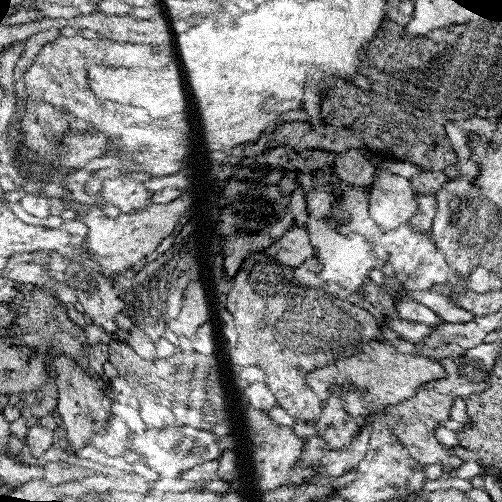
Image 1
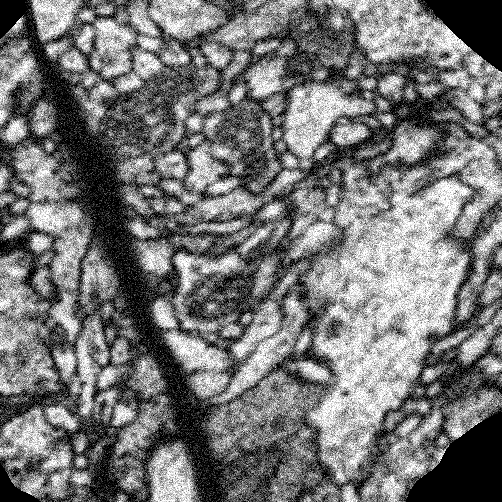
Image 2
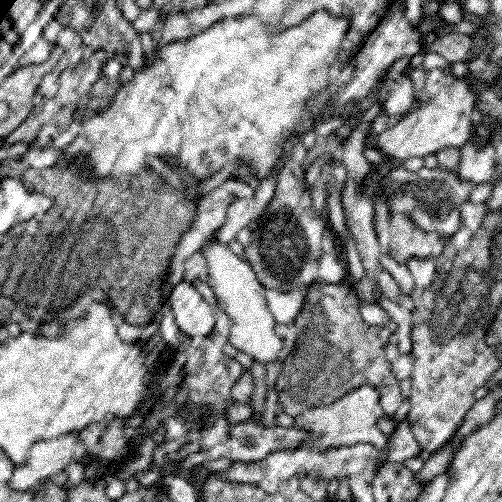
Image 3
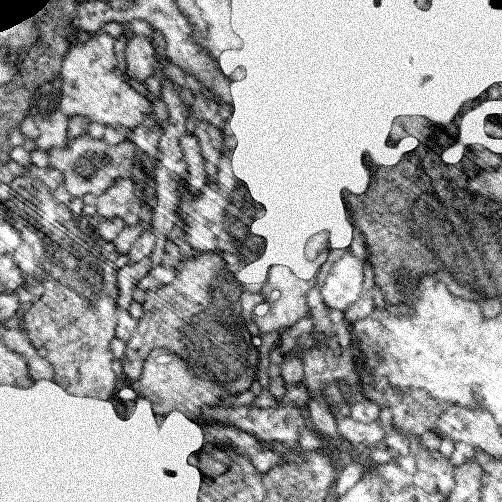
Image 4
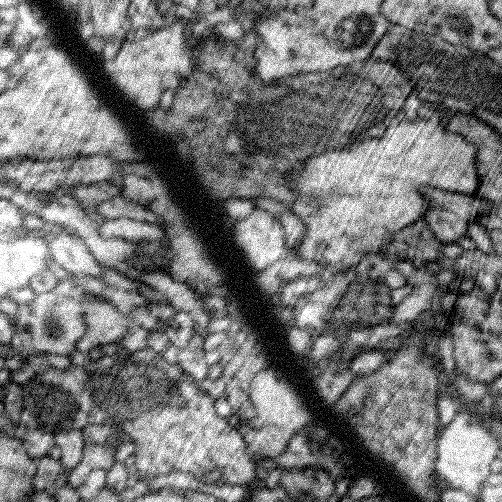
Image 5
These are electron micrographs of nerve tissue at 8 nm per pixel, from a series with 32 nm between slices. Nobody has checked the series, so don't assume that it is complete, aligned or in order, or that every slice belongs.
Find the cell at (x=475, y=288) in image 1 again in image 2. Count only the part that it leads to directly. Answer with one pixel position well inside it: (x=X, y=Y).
(x=123, y=413)

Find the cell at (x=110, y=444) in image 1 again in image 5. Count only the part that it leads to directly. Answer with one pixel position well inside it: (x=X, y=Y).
(x=48, y=472)

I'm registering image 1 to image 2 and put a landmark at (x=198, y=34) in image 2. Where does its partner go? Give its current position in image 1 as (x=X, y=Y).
(x=91, y=383)

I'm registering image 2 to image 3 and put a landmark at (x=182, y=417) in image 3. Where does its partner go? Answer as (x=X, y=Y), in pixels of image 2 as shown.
(x=131, y=405)

